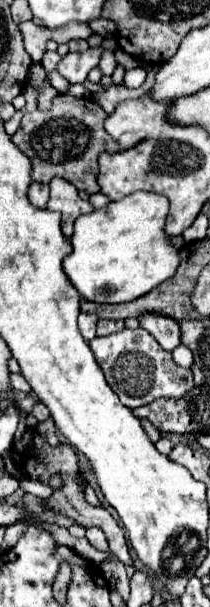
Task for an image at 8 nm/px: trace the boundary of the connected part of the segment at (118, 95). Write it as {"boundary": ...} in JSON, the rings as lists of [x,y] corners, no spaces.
{"boundary":[[[146,63],[144,64],[144,67],[147,71],[147,78],[141,87],[130,89],[126,88],[126,86],[110,86],[106,92],[94,96],[96,102],[98,102],[108,114],[112,114],[114,108],[116,108],[120,102],[124,102],[124,100],[128,99],[138,99],[140,96],[144,96],[144,94],[152,89],[155,81],[155,74],[160,67],[160,64]]]}

